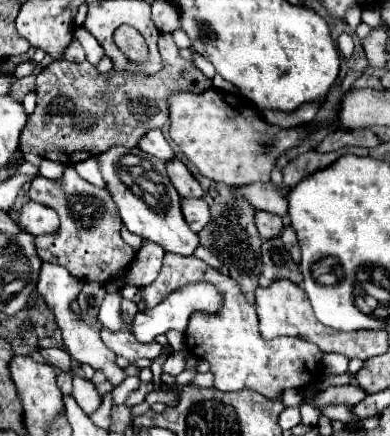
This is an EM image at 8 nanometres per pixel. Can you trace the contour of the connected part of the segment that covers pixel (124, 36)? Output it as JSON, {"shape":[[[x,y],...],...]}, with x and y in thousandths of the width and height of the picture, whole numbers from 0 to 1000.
{"shape":[[[310,57],[290,80],[292,96],[305,112],[331,126],[336,140],[346,144],[367,144],[377,135],[377,103],[367,94],[367,85],[331,57]]]}

